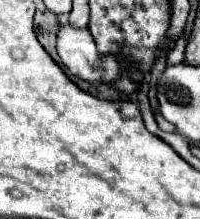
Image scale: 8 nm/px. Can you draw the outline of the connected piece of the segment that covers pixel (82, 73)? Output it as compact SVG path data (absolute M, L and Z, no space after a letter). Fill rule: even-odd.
M69 24L59 26L57 52L61 62L81 80L109 84L119 76L119 64L113 56L99 60L95 40L87 28L77 30Z

